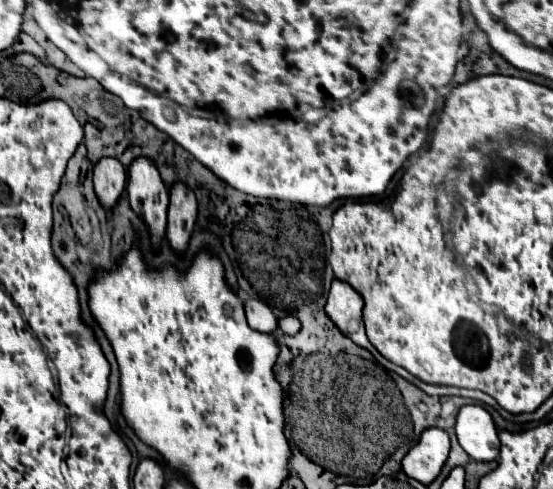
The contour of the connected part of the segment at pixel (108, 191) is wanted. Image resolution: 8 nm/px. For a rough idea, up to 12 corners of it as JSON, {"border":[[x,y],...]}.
{"border":[[104,157],[94,167],[94,193],[106,211],[126,187],[118,159]]}

